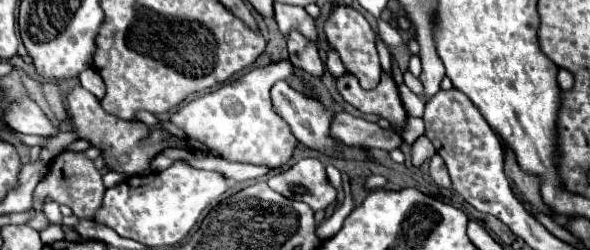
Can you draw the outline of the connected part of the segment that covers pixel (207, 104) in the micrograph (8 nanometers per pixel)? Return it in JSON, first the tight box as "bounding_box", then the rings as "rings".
{"bounding_box":[171,60,297,170],"rings":[[[289,60],[265,68],[255,68],[241,78],[221,86],[219,90],[183,104],[171,116],[171,122],[203,144],[219,150],[227,160],[269,164],[273,170],[277,170],[293,156],[297,138],[291,134],[291,130],[287,130],[287,124],[273,114],[269,90],[277,80],[287,80],[291,76],[295,76],[295,70]]]}

